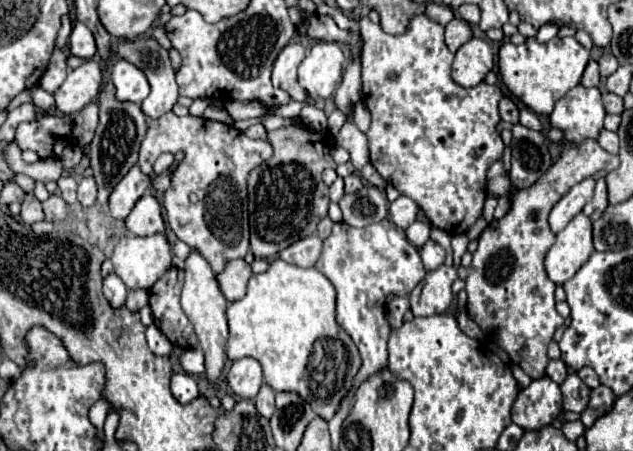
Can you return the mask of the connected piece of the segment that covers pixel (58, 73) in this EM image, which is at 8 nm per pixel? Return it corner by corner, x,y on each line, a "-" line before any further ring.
54,49
52,53
52,59
50,59
50,65
42,77
42,89
48,91
50,95
56,93
56,89
64,83
68,75
68,65
66,65
66,57
60,49

